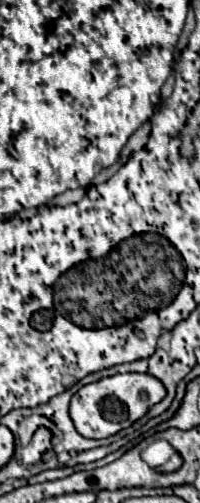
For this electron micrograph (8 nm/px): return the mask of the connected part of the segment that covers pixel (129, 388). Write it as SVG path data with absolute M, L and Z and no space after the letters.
M117 373L111 377L103 377L95 383L83 385L71 397L69 415L77 433L89 439L103 439L119 433L121 429L141 419L149 411L149 407L159 403L163 397L165 397L165 387L155 377L143 373Z

